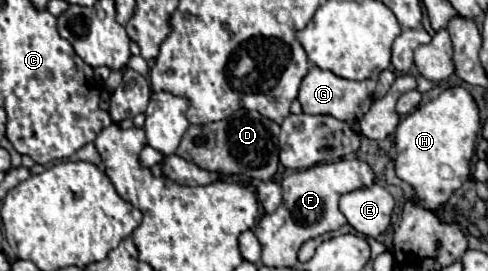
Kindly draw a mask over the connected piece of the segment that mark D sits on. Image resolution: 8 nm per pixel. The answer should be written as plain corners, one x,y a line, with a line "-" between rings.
237,111
229,119
191,125
183,135
183,141
175,155
195,163
205,171
217,171
223,175
245,175
251,179
269,181
279,167
279,125
257,111

